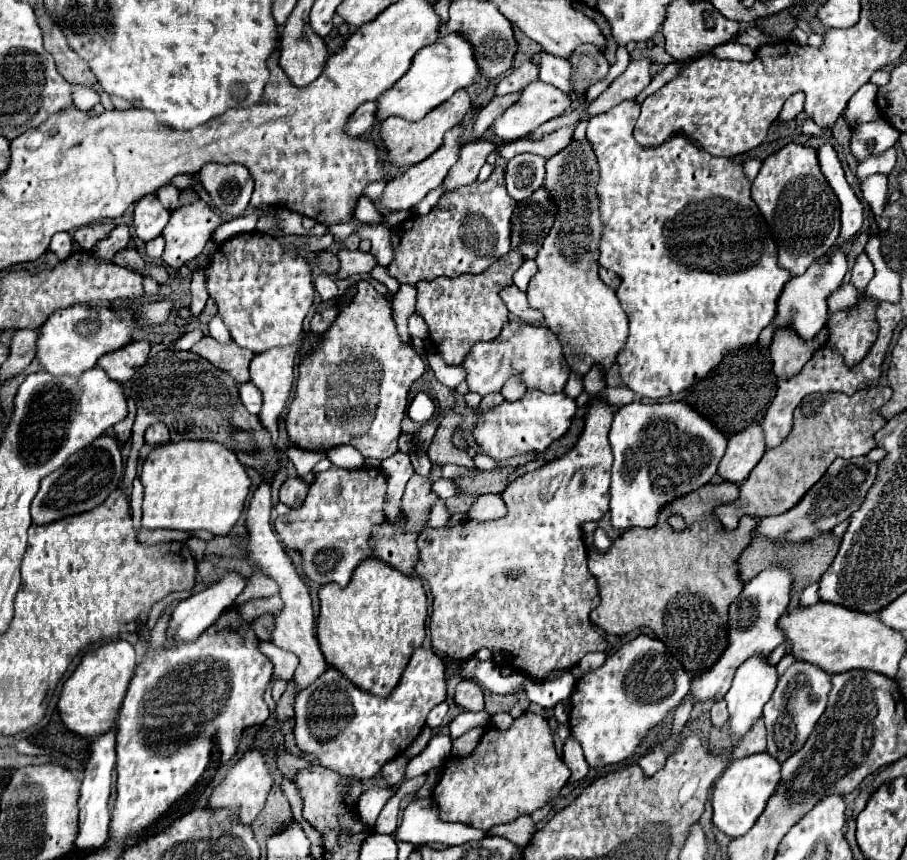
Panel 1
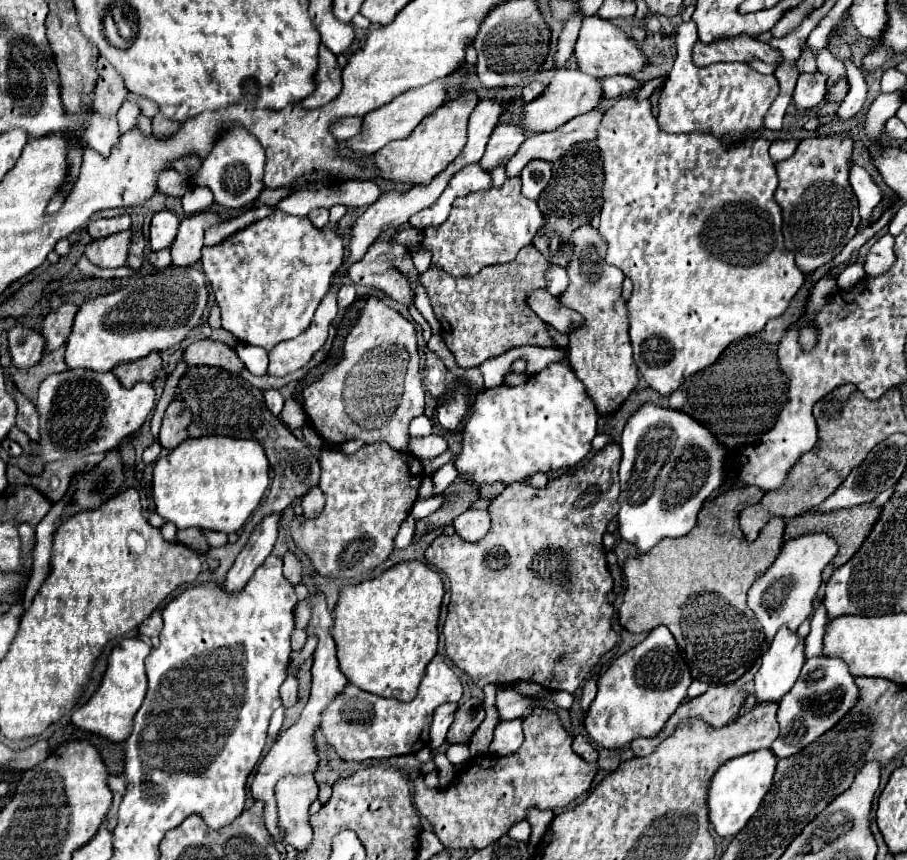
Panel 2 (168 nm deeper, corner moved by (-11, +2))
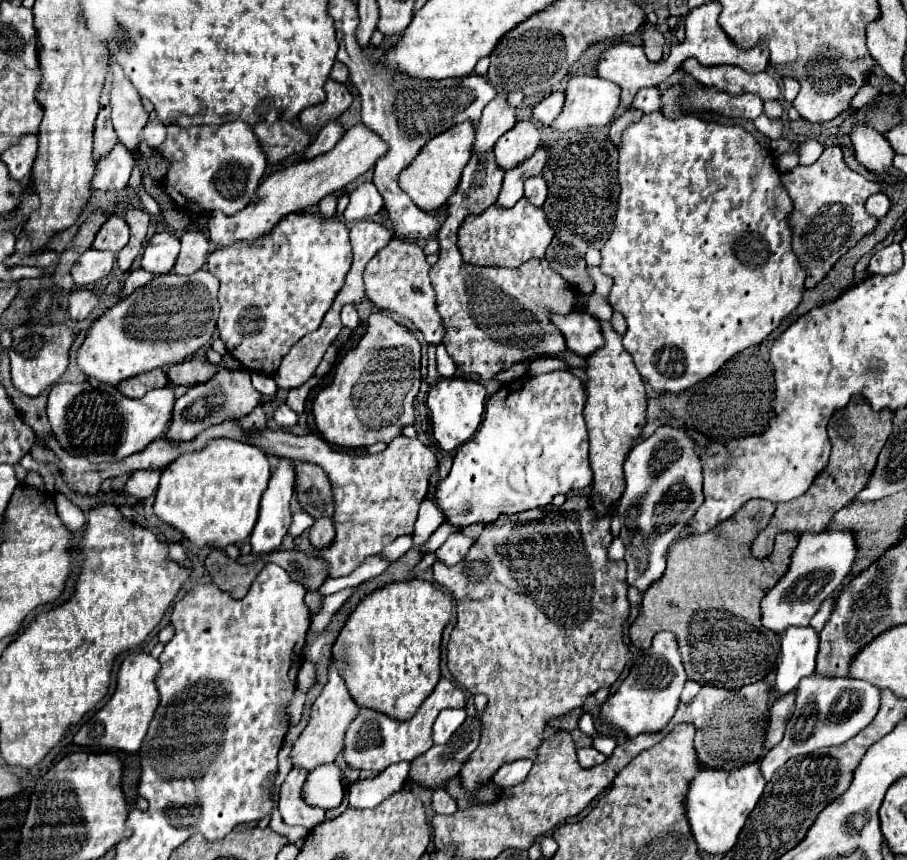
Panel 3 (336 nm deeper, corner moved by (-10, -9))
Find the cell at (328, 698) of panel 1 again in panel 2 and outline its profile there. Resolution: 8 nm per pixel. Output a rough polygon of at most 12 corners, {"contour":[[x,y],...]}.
{"contour":[[437,655],[413,701],[347,685],[321,733],[343,761],[429,745],[463,685]]}

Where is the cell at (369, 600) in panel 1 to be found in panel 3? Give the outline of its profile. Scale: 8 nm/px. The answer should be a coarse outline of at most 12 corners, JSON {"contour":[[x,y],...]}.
{"contour":[[370,592],[332,654],[358,706],[408,720],[440,680],[452,600]]}

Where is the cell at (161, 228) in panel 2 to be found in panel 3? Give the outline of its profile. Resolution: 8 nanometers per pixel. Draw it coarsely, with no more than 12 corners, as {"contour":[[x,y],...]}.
{"contour":[[156,232],[144,250],[142,268],[158,274],[172,270],[178,236]]}

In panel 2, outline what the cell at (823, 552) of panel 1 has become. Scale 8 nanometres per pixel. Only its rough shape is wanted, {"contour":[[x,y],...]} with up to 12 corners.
{"contour":[[881,507],[807,511],[787,521],[785,541],[801,533],[837,537],[831,573],[857,553]]}

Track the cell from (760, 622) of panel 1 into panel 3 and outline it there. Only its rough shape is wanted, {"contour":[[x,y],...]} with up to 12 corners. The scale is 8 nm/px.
{"contour":[[848,530],[804,532],[760,602],[762,626],[808,626],[848,578]]}

